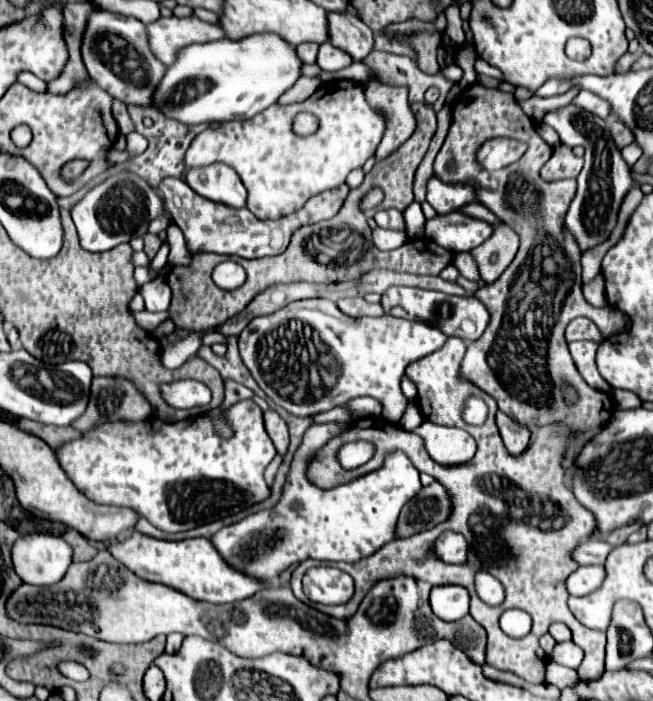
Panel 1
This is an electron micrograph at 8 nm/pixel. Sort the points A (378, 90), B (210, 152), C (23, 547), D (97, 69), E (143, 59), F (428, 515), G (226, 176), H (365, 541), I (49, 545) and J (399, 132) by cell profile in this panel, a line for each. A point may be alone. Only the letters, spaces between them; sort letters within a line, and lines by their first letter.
A J
B
C I
D E
F
G
H

